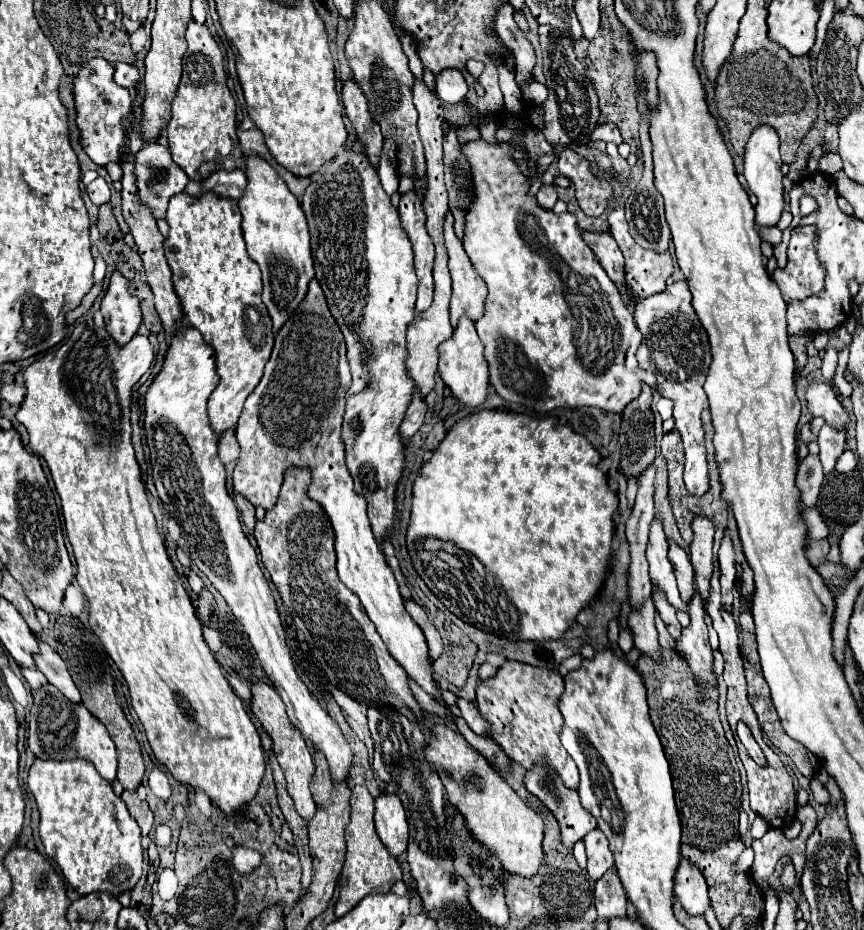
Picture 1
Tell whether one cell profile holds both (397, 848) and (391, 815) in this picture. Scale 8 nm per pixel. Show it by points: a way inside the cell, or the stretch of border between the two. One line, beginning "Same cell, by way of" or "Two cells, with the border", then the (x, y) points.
Same cell, by way of (390, 832)

